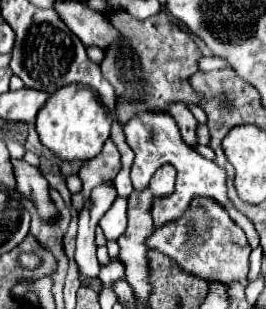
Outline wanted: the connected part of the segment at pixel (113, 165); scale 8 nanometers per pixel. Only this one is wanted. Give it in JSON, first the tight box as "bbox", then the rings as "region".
{"bbox":[71,139,121,213],"region":[[[107,139],[107,143],[103,145],[103,151],[95,159],[81,163],[81,169],[77,175],[83,181],[83,189],[71,197],[73,209],[79,213],[85,205],[85,201],[89,199],[91,191],[99,183],[113,183],[119,169],[121,169],[121,153],[115,147],[115,143],[111,139]]]}

